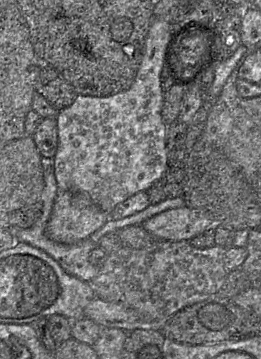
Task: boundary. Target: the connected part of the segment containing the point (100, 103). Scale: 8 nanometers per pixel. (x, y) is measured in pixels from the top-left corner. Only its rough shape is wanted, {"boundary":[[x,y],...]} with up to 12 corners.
{"boundary":[[152,20],[127,90],[55,116],[59,190],[110,214],[168,168]]}

